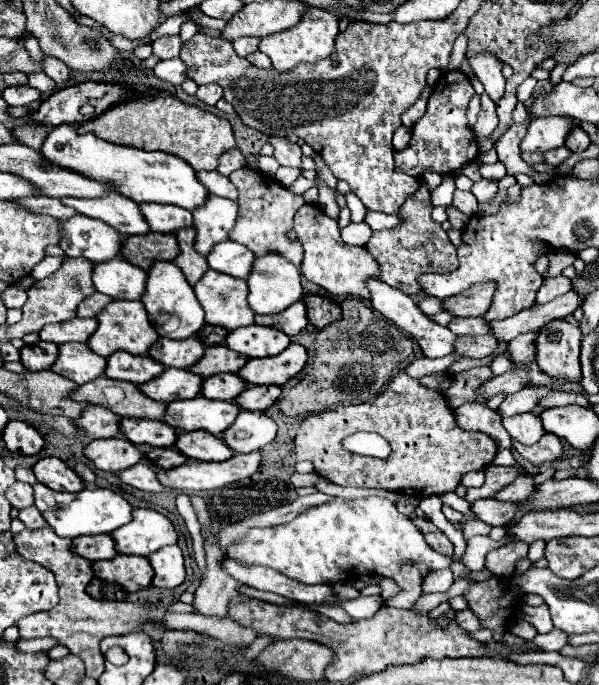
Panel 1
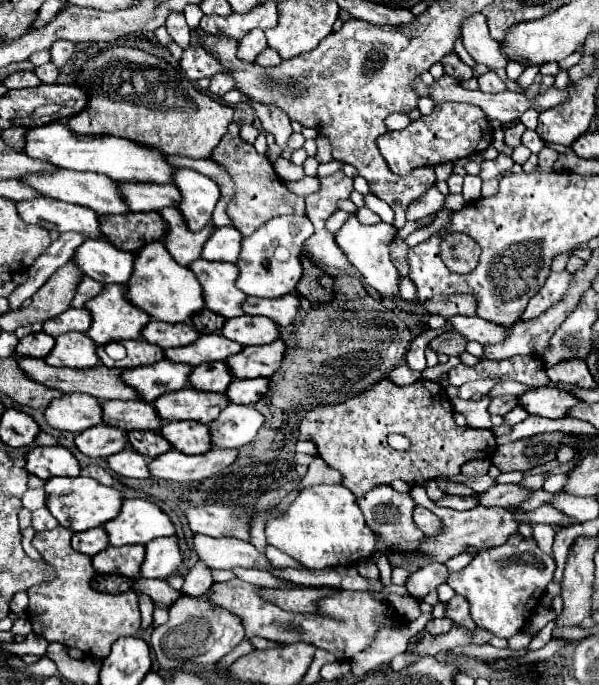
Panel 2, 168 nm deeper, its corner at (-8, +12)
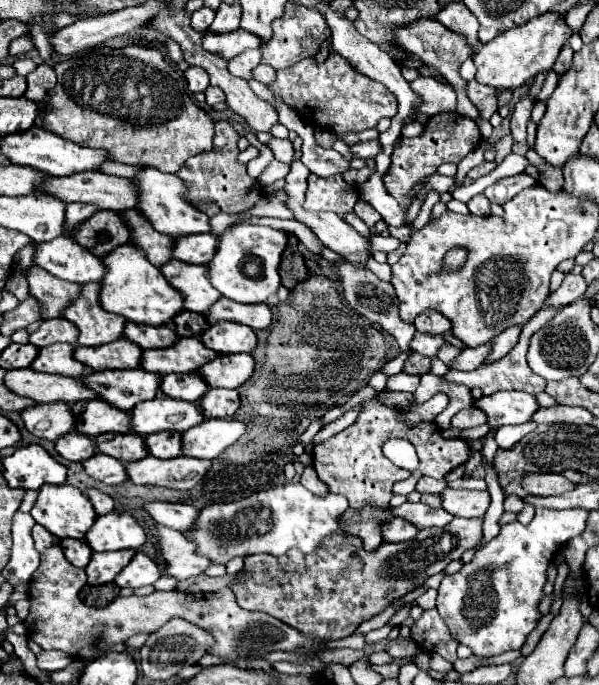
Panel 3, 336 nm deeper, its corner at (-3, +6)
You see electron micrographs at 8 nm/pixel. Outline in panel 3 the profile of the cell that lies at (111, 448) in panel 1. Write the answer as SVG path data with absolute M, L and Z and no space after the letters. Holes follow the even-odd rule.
M78 432L64 434L62 438L58 438L54 442L54 446L56 446L56 452L62 458L72 460L72 462L82 462L82 460L86 460L86 458L96 454L94 442L90 438L86 438L84 434L78 434Z

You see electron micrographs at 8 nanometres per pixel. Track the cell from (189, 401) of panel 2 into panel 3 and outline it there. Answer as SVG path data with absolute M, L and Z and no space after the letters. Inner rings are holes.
M166 396L140 402L130 412L132 432L136 432L138 436L148 436L148 434L162 432L162 430L184 432L200 424L202 420L204 416L196 404L166 398Z

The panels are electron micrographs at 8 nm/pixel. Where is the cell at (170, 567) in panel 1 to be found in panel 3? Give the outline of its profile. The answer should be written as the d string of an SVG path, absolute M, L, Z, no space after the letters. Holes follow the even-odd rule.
M136 552L136 556L130 560L130 564L114 578L114 584L120 588L140 588L146 584L154 584L160 578L158 564L148 558L144 552Z

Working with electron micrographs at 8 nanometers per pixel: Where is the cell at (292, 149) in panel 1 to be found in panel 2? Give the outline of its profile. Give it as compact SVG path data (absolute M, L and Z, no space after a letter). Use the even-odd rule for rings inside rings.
M251 102L251 106L255 108L265 132L275 136L275 142L281 150L287 150L289 138L293 134L289 116L285 112L279 112L279 108L275 108L275 106L265 106L265 104L255 104L255 102Z

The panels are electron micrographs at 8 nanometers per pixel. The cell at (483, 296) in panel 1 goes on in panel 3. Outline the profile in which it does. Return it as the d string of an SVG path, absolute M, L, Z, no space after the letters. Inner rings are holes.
M434 310L422 312L414 320L414 326L418 332L424 332L424 334L444 334L450 330L450 322L446 322L446 318L442 318L442 314L438 314Z

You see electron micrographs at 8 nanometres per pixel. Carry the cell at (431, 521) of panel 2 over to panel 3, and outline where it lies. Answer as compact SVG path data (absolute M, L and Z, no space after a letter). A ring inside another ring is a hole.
M392 518L388 522L382 522L384 542L406 542L408 538L414 538L414 534L418 534L414 526L408 526L408 522L402 522L402 518Z

